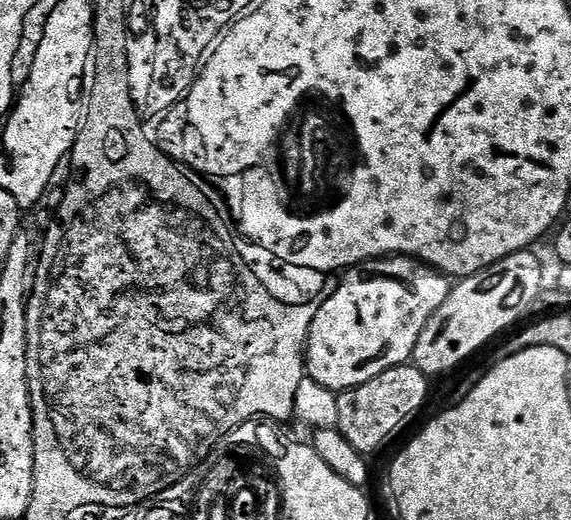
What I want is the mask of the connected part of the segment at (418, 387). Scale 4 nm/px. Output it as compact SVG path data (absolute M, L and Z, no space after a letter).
M404 365L385 369L385 373L373 377L373 381L365 381L365 385L350 387L347 391L338 392L337 421L339 426L337 430L345 437L345 441L349 441L349 445L353 445L353 449L357 449L362 455L374 456L374 451L381 450L426 405L427 399L429 403L427 383L429 383L428 376L424 375L420 367Z

